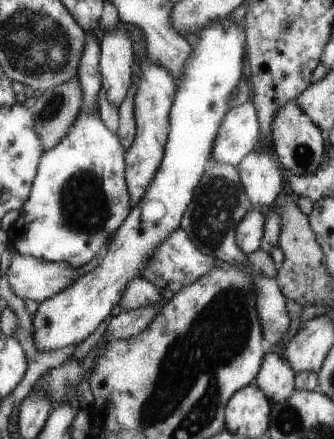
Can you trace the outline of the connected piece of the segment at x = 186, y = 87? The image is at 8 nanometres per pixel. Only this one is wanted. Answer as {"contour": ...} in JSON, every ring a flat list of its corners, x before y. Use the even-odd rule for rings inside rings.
{"contour":[[225,17,222,21,212,22,207,25,199,35,199,43,192,55,186,59,184,71,177,81,175,98,170,110,170,131,165,145,165,154,155,173,151,184,145,191,143,198,137,206,131,209,123,224,115,231,114,236,104,254,103,261,95,270,79,277,71,286,54,294,51,298,39,303,39,307,32,317,35,346,40,351,59,350,66,346,81,344,90,334,97,330,97,326,109,316,113,307,122,298,124,286,135,277,141,277,142,268,147,264,154,253,155,247,162,244,168,234,175,232,180,227,183,213,191,202,193,189,203,176,205,169,210,163,210,154,220,122,226,115,228,98,239,80,243,79,243,51,246,49,246,37,241,24,234,24]]}

